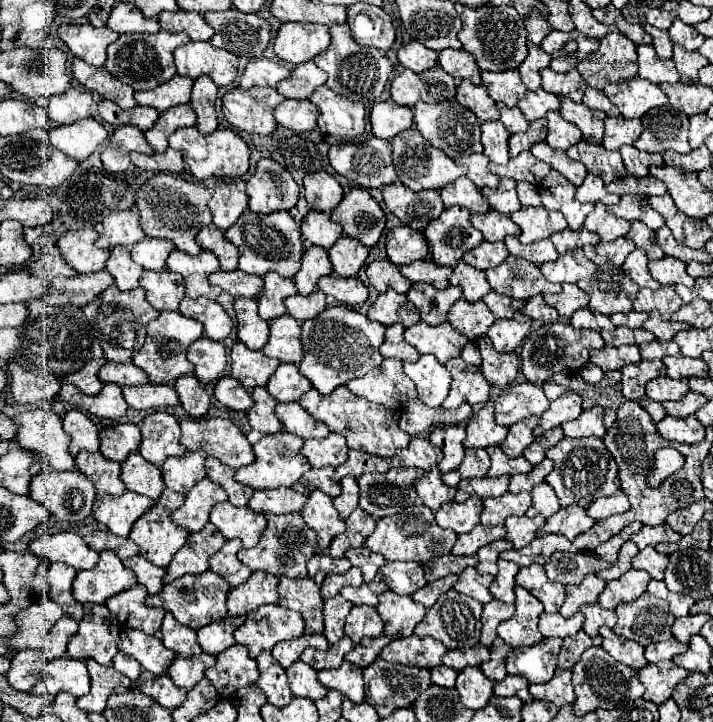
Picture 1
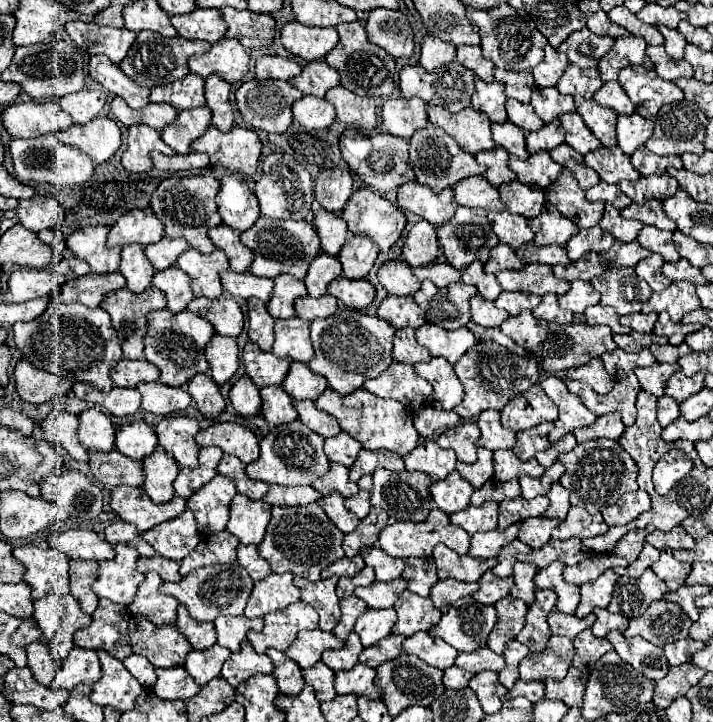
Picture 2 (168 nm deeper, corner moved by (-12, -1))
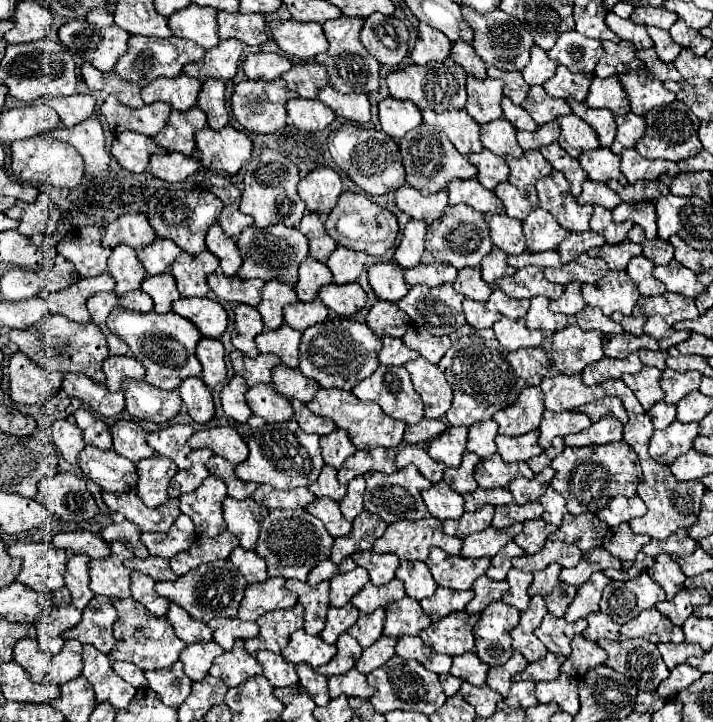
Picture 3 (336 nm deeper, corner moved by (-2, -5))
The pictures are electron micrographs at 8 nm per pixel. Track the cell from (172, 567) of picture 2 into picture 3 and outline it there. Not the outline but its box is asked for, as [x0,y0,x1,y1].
[126,557,178,581]

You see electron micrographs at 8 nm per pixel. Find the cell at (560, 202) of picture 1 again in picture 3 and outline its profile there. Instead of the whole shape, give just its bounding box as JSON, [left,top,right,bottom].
[536,171,592,231]

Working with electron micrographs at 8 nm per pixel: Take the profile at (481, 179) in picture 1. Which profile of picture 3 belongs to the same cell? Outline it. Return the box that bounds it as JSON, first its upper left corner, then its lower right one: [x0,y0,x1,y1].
[468,149,510,189]

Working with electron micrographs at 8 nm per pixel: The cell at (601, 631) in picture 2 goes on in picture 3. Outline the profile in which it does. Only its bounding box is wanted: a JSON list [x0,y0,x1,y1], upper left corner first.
[582,611,620,641]

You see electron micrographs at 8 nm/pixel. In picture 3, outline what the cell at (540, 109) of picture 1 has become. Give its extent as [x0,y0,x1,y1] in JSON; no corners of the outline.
[522,85,570,125]

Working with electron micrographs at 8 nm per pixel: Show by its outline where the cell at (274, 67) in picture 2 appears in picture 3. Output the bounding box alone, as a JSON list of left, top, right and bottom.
[244,53,292,79]

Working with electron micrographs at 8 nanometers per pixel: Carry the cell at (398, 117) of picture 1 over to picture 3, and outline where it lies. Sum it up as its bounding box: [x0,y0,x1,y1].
[378,99,422,139]

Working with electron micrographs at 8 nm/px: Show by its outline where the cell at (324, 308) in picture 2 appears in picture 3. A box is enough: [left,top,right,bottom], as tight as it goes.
[284,299,328,331]

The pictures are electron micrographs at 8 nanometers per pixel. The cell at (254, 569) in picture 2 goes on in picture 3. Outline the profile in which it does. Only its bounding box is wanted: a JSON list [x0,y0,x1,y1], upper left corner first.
[230,547,266,583]

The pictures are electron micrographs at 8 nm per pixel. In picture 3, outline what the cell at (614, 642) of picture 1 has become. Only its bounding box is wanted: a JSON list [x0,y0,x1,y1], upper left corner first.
[598,639,668,691]

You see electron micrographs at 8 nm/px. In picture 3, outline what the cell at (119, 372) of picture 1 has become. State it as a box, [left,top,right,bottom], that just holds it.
[102,357,146,391]

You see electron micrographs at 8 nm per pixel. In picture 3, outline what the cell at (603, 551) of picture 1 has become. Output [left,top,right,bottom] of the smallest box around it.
[604,523,650,569]

